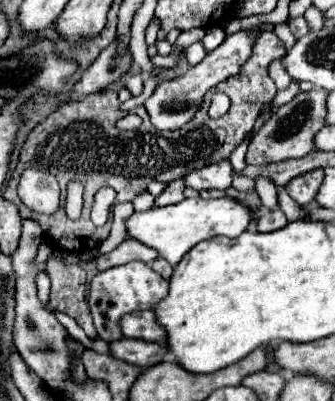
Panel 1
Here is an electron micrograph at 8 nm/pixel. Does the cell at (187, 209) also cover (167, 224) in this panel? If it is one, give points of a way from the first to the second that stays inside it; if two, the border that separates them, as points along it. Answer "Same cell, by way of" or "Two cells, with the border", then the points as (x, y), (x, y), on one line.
Same cell, by way of (177, 217)

